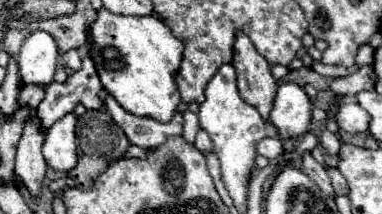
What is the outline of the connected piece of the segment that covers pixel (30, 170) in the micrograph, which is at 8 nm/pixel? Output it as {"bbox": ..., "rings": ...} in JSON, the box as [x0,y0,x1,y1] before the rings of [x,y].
{"bbox":[16,112,46,198],"rings":[[[34,112],[30,120],[26,122],[26,132],[22,134],[22,140],[18,142],[16,150],[16,176],[22,180],[24,188],[30,192],[32,198],[40,194],[40,186],[46,174],[46,160],[40,152],[44,134],[38,128],[38,120],[34,120]]]}

